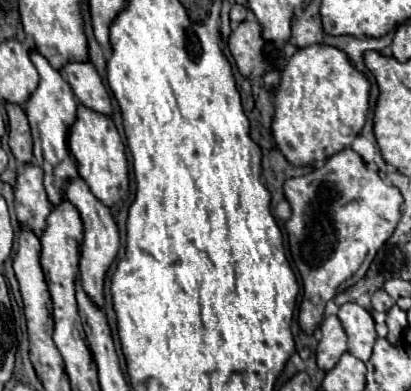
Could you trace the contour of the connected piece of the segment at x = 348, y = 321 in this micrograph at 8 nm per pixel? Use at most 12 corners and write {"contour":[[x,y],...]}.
{"contour":[[346,302],[338,318],[348,334],[348,352],[366,362],[376,328],[370,312]]}

